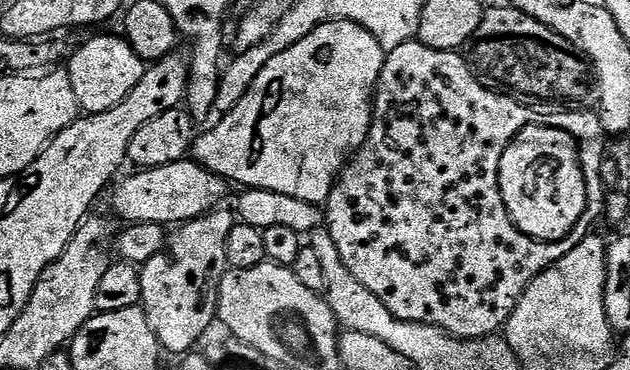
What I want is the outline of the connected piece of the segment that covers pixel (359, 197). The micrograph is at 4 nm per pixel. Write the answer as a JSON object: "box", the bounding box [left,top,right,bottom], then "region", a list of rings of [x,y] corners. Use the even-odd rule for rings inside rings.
{"box":[323,38,607,340],"region":[[[414,38],[403,46],[395,46],[395,50],[385,53],[383,70],[377,79],[377,90],[373,97],[373,121],[369,124],[369,136],[365,143],[353,153],[348,164],[341,170],[336,184],[333,185],[331,194],[323,208],[323,220],[327,225],[327,231],[335,242],[335,250],[339,250],[339,258],[343,258],[343,266],[395,314],[395,318],[407,322],[419,322],[420,324],[433,324],[444,332],[450,332],[461,340],[482,340],[485,336],[492,336],[504,329],[505,323],[511,318],[519,298],[527,290],[527,286],[545,268],[550,268],[563,254],[575,250],[583,238],[590,235],[593,223],[603,216],[607,188],[601,185],[601,163],[605,160],[605,140],[607,133],[601,125],[600,115],[593,110],[538,110],[511,96],[503,96],[484,88],[475,78],[475,74],[469,68],[468,59],[460,51],[444,52],[435,50],[431,46],[422,44]],[[535,132],[544,132],[548,137],[558,136],[561,140],[567,140],[568,151],[579,157],[581,163],[581,181],[585,197],[579,202],[580,217],[574,224],[563,228],[563,234],[558,237],[545,238],[532,235],[525,231],[521,222],[518,209],[507,202],[503,202],[503,194],[500,186],[507,178],[507,167],[511,157],[522,145],[521,139],[532,135]]]}

